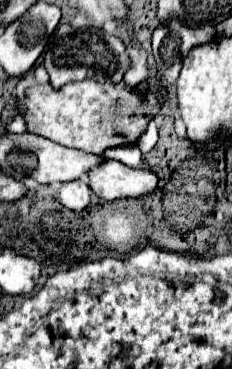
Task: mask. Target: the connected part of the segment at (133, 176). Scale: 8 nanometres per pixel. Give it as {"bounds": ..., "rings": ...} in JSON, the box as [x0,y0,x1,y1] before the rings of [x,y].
{"bounds":[89,160,157,200],"rings":[[[105,160],[103,166],[89,170],[89,188],[103,200],[139,198],[157,188],[157,176],[151,170],[135,170],[117,160]]]}

